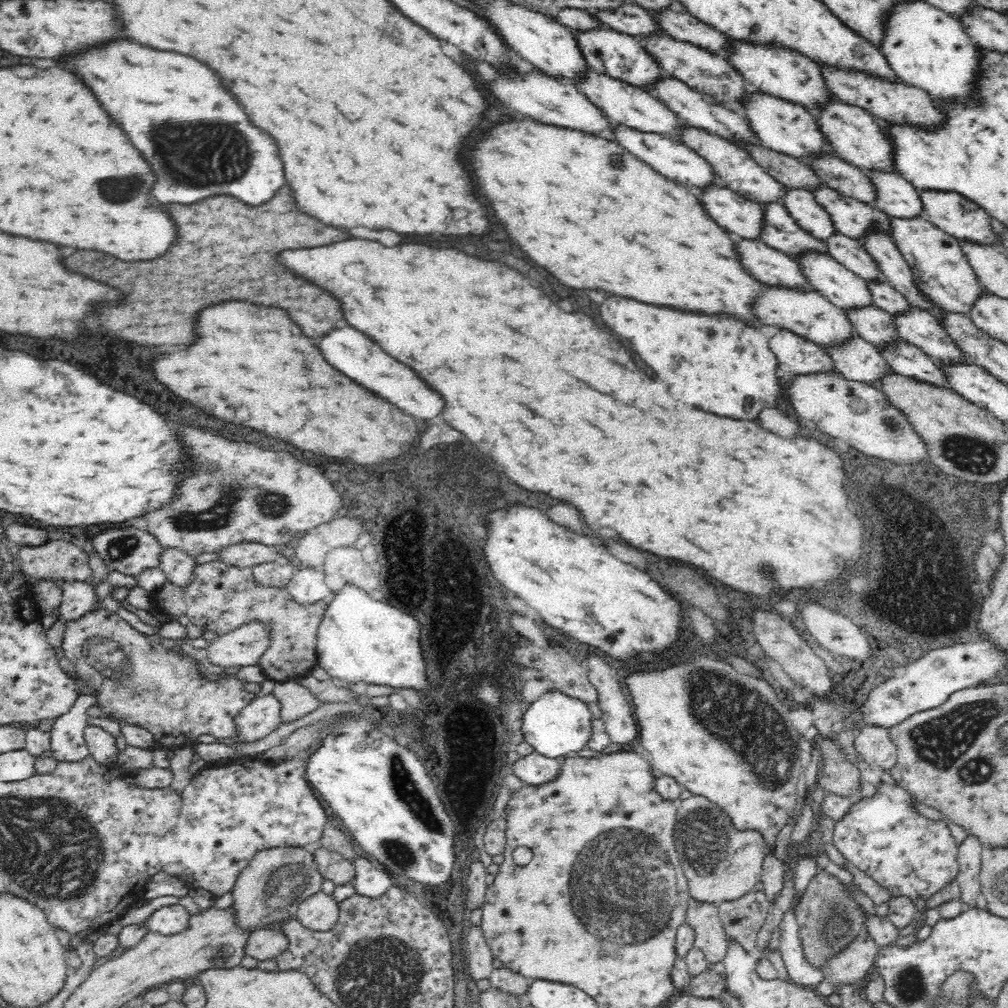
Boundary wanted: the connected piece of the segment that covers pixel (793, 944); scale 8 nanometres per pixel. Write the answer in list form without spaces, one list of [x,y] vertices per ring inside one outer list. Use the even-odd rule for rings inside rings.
[[[792,912],[786,913],[781,922],[781,954],[790,980],[798,985],[817,986],[824,978],[824,973],[812,966],[806,958],[800,939],[798,925]]]

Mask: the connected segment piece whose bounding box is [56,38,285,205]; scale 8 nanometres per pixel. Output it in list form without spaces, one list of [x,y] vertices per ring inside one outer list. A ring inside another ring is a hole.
[[[116,38],[94,44],[74,56],[62,56],[56,60],[56,66],[72,72],[90,88],[100,108],[128,136],[140,158],[150,164],[154,174],[154,184],[150,186],[152,200],[162,204],[192,204],[212,195],[230,195],[247,205],[258,205],[285,186],[274,142],[246,122],[244,110],[222,90],[218,76],[202,62],[184,54],[160,52],[138,42]]]

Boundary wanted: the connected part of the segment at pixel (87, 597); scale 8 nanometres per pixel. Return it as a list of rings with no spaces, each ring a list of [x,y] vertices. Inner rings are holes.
[[[65,581],[63,586],[63,600],[58,607],[57,617],[62,618],[65,622],[79,620],[87,613],[103,608],[99,604],[96,590],[87,586],[85,581]]]

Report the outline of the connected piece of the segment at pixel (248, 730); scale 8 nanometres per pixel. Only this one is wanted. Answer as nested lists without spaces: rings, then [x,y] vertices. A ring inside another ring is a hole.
[[[273,694],[251,700],[232,718],[235,736],[231,741],[248,743],[265,738],[281,724],[278,710],[280,703]]]

